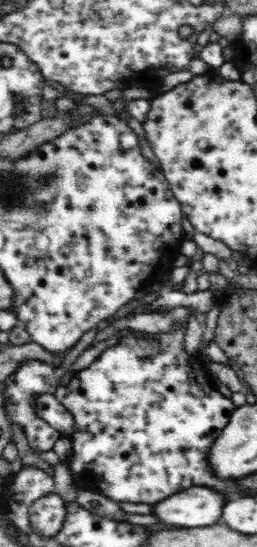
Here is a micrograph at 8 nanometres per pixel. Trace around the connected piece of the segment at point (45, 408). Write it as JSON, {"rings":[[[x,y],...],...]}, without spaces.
{"rings":[[[42,395],[35,404],[37,414],[51,424],[63,437],[77,431],[77,423],[74,420],[74,414],[66,408],[63,404],[59,403],[56,397],[52,395]]]}

